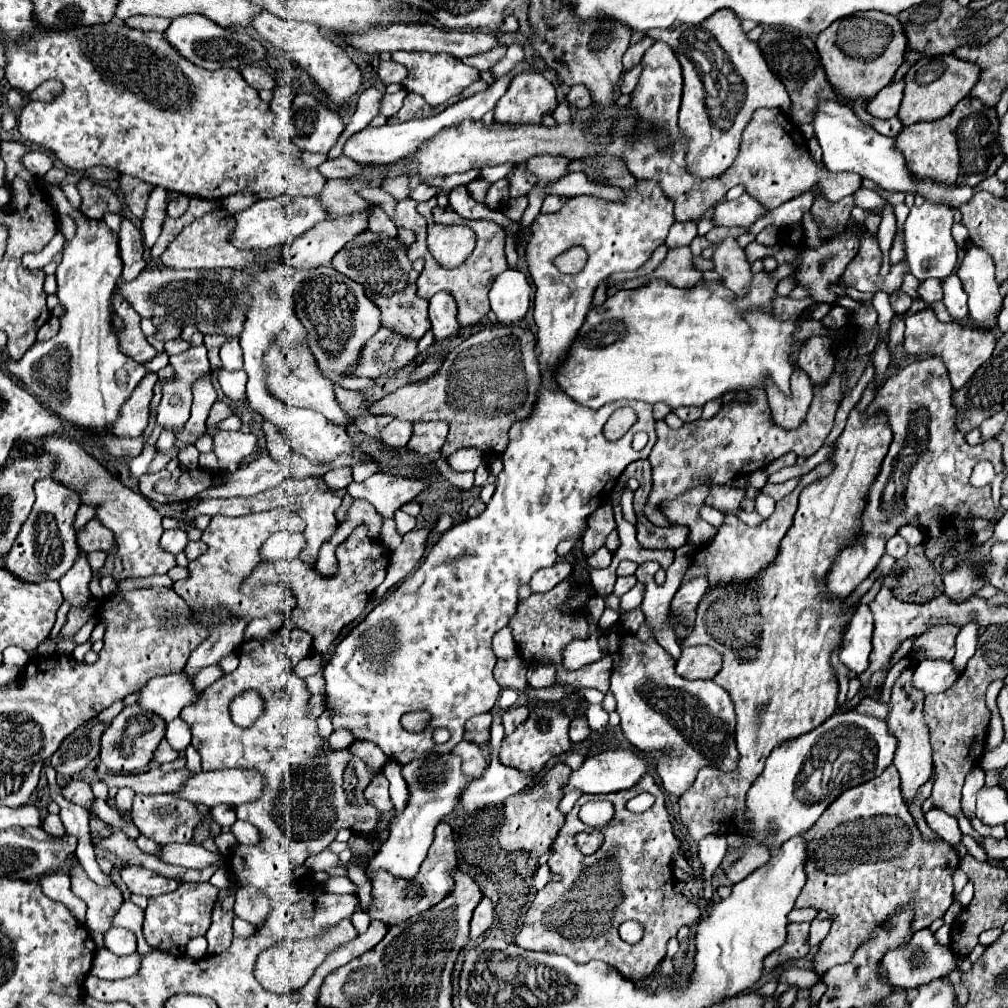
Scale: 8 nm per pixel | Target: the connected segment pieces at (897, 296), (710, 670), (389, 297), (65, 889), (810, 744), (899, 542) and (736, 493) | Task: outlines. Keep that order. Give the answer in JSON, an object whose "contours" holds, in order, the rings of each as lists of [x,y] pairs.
{"contours":[[[[902,289],[890,293],[890,305],[892,305],[894,313],[906,313],[906,311],[910,309],[912,301],[914,301],[914,299],[912,299],[910,295],[906,295]]],[[[708,645],[683,647],[676,673],[688,680],[712,680],[721,666],[721,656],[714,648]]],[[[370,235],[366,243],[362,243],[362,237],[354,239],[334,255],[332,267],[364,287],[366,297],[370,297],[370,301],[374,301],[382,313],[382,327],[398,329],[398,333],[404,337],[414,337],[414,341],[422,339],[422,335],[430,329],[428,301],[416,295],[418,273],[412,269],[406,253],[398,249],[396,239],[386,235]]],[[[58,871],[58,873],[50,873],[46,877],[40,879],[42,891],[54,899],[60,901],[68,907],[68,911],[80,921],[84,923],[84,913],[86,913],[86,903],[82,899],[78,899],[78,895],[74,895],[74,891],[70,889],[70,875],[66,871]]],[[[856,711],[848,713],[836,713],[828,721],[824,721],[820,727],[816,727],[812,733],[806,733],[798,737],[796,741],[786,741],[780,747],[776,747],[770,757],[766,759],[766,767],[760,773],[760,777],[754,781],[746,795],[746,817],[752,821],[752,829],[744,831],[742,835],[754,837],[760,843],[768,841],[772,845],[782,845],[790,837],[810,829],[818,817],[824,813],[824,809],[846,789],[860,785],[864,781],[874,779],[880,775],[894,757],[896,739],[888,733],[888,727],[882,719],[860,715]]],[[[894,535],[888,543],[886,543],[886,555],[894,557],[894,559],[900,559],[904,557],[908,551],[908,543],[900,537],[900,535]]],[[[714,485],[710,497],[706,499],[706,505],[718,509],[718,511],[724,511],[726,515],[738,515],[742,511],[742,501],[744,501],[744,495],[746,491],[744,489],[736,489],[736,487],[720,487],[720,485]]]]}

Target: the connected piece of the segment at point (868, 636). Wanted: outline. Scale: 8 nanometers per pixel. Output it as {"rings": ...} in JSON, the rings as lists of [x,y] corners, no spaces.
{"rings":[[[858,605],[850,623],[844,629],[838,653],[840,663],[844,663],[850,671],[858,675],[866,671],[870,665],[868,657],[872,653],[872,629],[874,629],[874,619],[868,605]]]}

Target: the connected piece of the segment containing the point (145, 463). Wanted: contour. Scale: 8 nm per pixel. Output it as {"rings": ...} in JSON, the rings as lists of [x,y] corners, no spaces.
{"rings":[[[155,424],[154,430],[149,437],[145,449],[136,458],[129,462],[129,468],[131,473],[145,473],[150,463],[153,461],[156,455],[155,444],[158,440],[160,433],[162,432],[161,427]]]}

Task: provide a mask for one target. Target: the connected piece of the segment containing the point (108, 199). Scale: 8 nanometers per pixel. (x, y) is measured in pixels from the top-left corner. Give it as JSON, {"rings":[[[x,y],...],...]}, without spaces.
{"rings":[[[76,183],[80,195],[82,195],[82,213],[86,217],[102,219],[104,213],[122,213],[124,205],[120,195],[100,183]]]}

